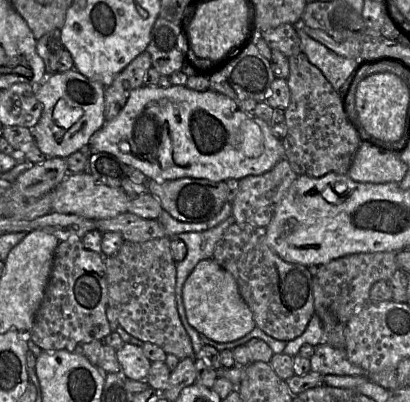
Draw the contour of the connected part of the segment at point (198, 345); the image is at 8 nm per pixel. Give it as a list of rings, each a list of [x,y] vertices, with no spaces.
[[[231,215],[213,228],[200,232],[180,233],[172,237],[182,240],[187,246],[185,258],[176,263],[176,306],[180,320],[191,339],[196,357],[199,357],[204,343],[200,339],[200,333],[188,323],[182,299],[183,285],[201,260],[212,258],[216,243],[222,238],[226,229],[235,222],[234,217]]]

